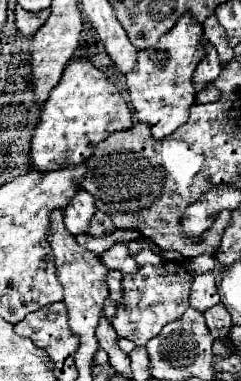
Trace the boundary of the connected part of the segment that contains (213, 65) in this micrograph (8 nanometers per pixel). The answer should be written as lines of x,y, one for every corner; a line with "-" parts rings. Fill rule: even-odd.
206,42
206,56
200,60
200,64
198,64
196,72
194,72
194,78
192,78
196,92
206,90
206,86
208,86
212,80
216,80
218,74
220,74
220,62
218,62
218,56
216,56
212,44

